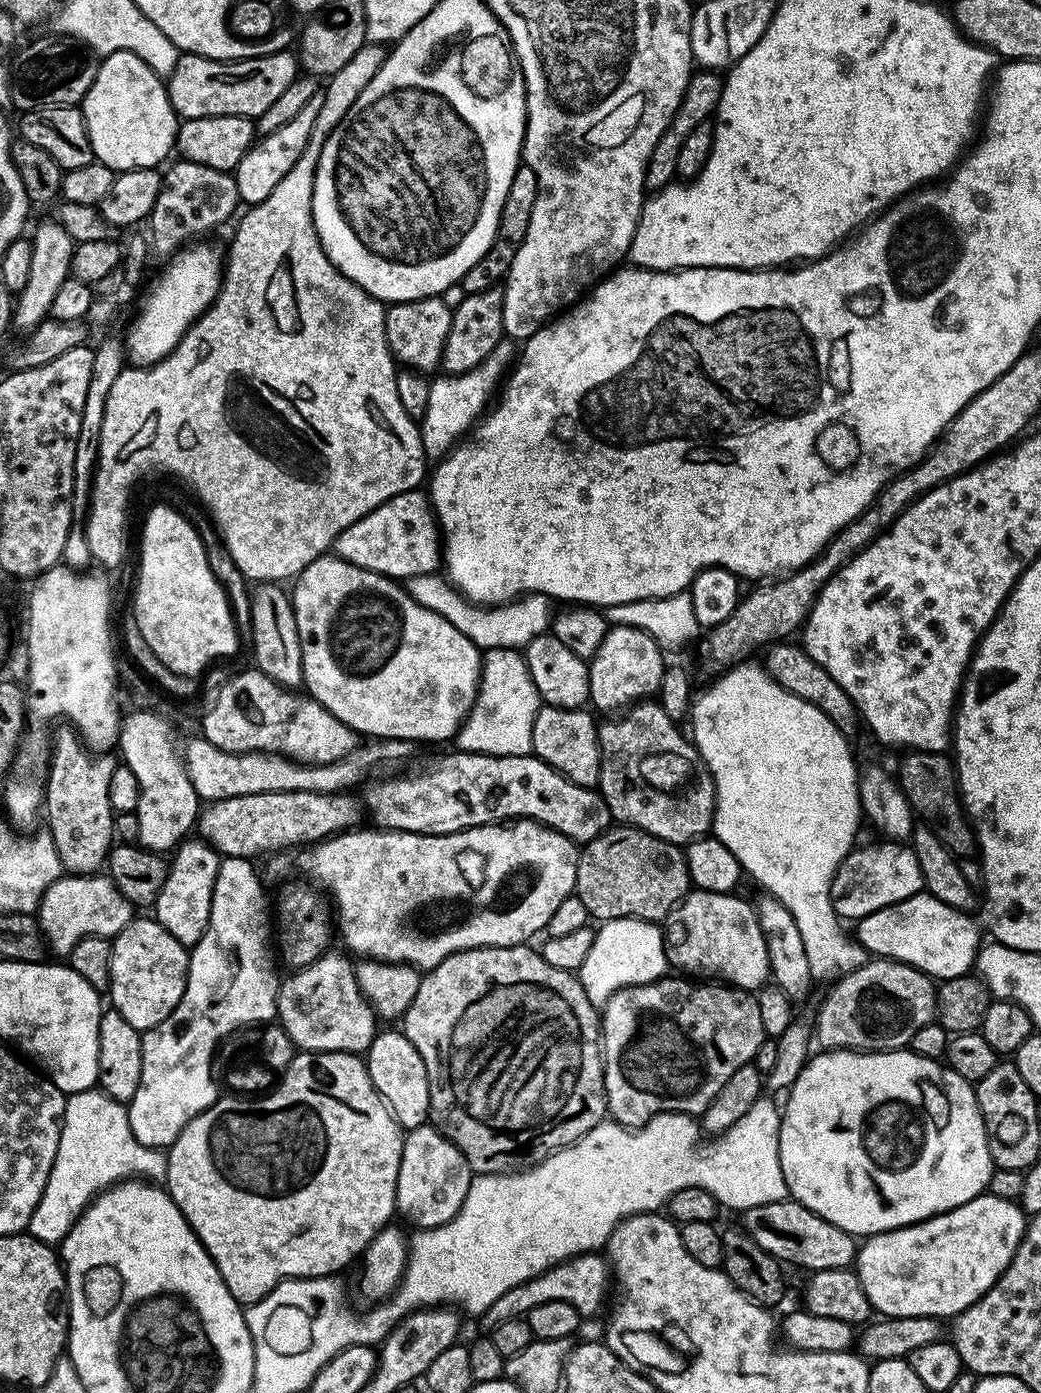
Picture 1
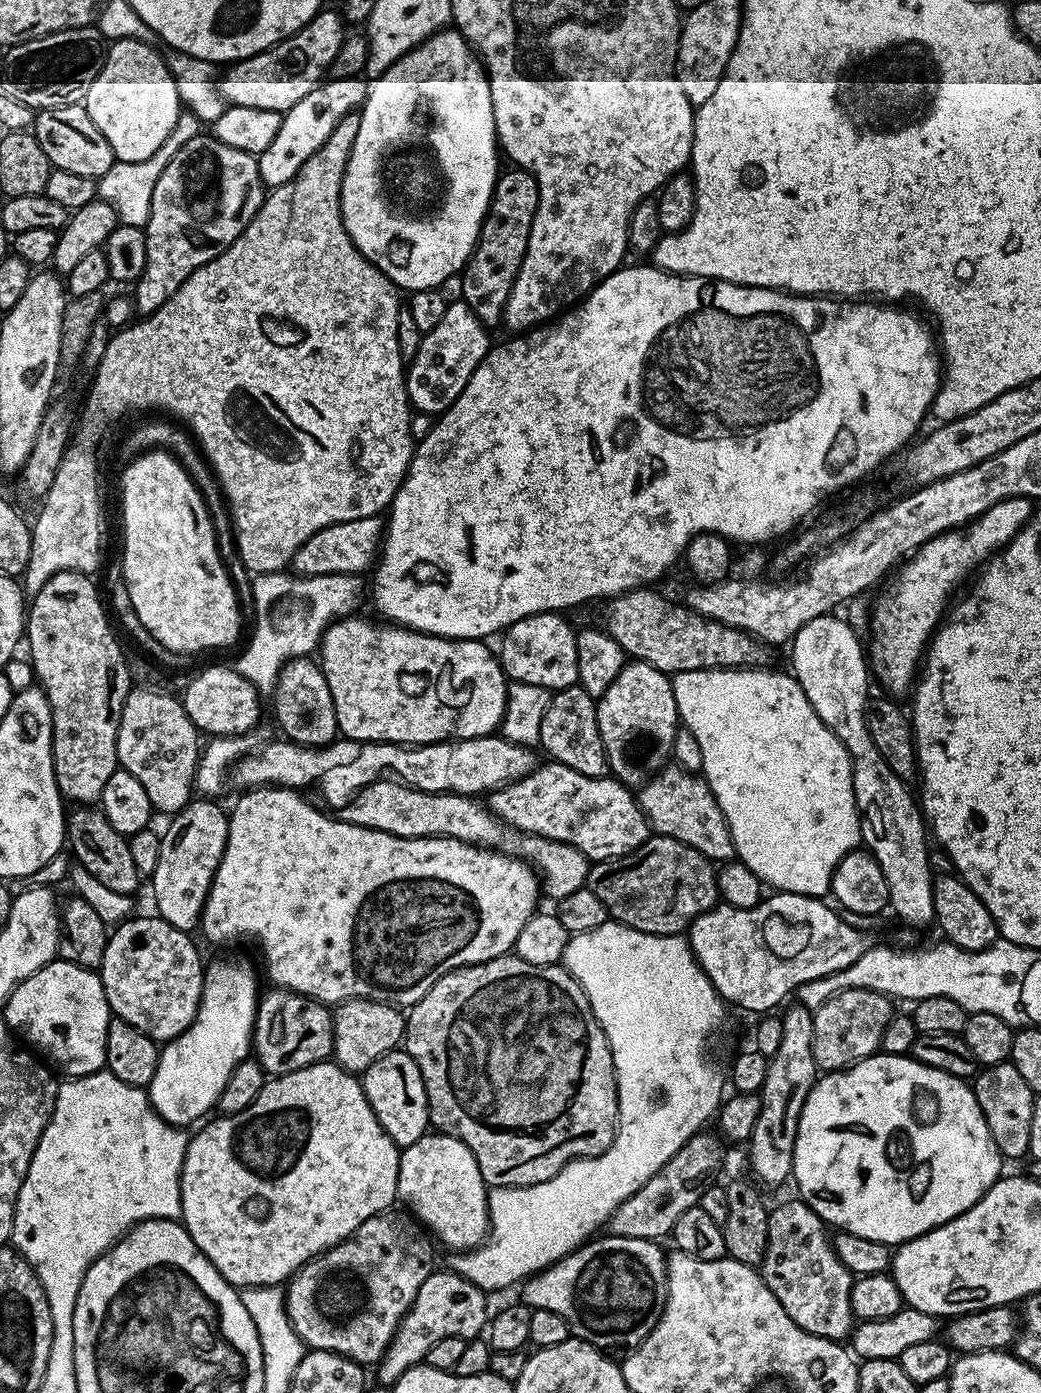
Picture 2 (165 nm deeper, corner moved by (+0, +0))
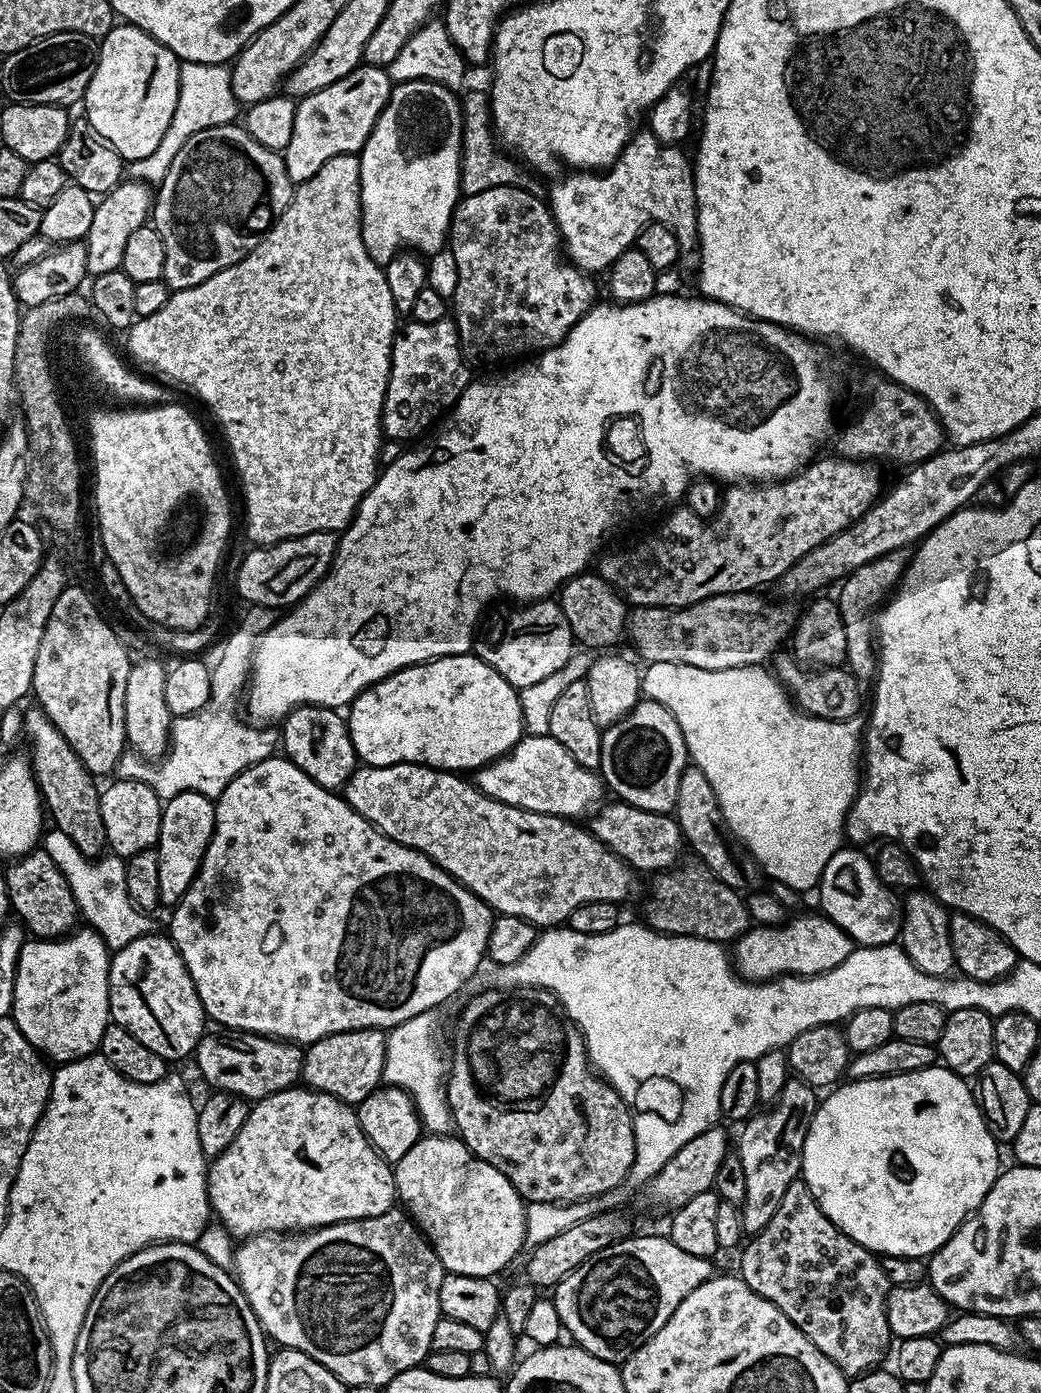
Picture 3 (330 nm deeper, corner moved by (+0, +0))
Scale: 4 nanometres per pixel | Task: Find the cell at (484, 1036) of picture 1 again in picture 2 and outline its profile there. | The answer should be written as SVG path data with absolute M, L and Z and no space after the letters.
M509 954L454 970L438 978L438 982L434 982L434 986L426 990L424 997L412 1005L406 1016L402 1044L414 1058L414 1062L418 1062L418 1070L422 1070L431 1127L437 1133L458 1138L472 1151L485 1185L492 1188L525 1188L531 1184L541 1184L554 1178L572 1160L583 1160L586 1156L602 1154L611 1146L616 1136L620 1111L612 1051L606 1034L592 1013L582 986L563 966L534 966L518 955Z

